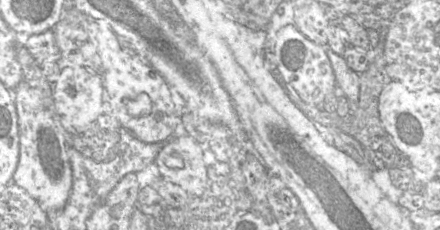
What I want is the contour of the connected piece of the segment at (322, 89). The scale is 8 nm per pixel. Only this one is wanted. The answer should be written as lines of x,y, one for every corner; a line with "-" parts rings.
294,24
282,27
276,34
275,53
279,71
283,79
293,88
306,104
320,106
325,97
336,88
336,79
331,62
323,48
305,37

